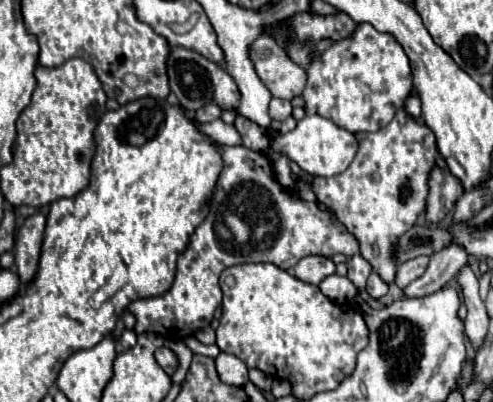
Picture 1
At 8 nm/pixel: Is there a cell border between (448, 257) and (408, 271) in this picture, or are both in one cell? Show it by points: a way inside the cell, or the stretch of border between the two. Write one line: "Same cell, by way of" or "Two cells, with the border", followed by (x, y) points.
Two cells, with the border (404, 289), (411, 282), (414, 282), (417, 278), (419, 278), (419, 276), (422, 276), (426, 272), (426, 267), (429, 265), (430, 262), (429, 257)

